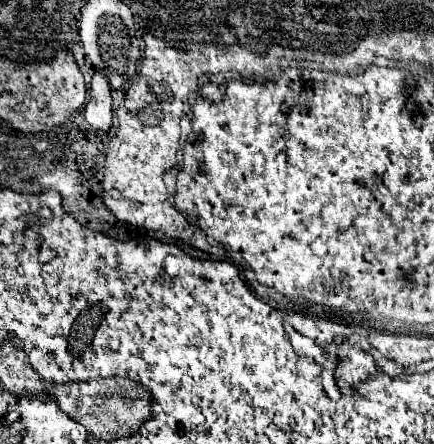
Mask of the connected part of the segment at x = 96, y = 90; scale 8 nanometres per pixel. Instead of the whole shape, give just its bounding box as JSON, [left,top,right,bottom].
[83,72,113,130]

